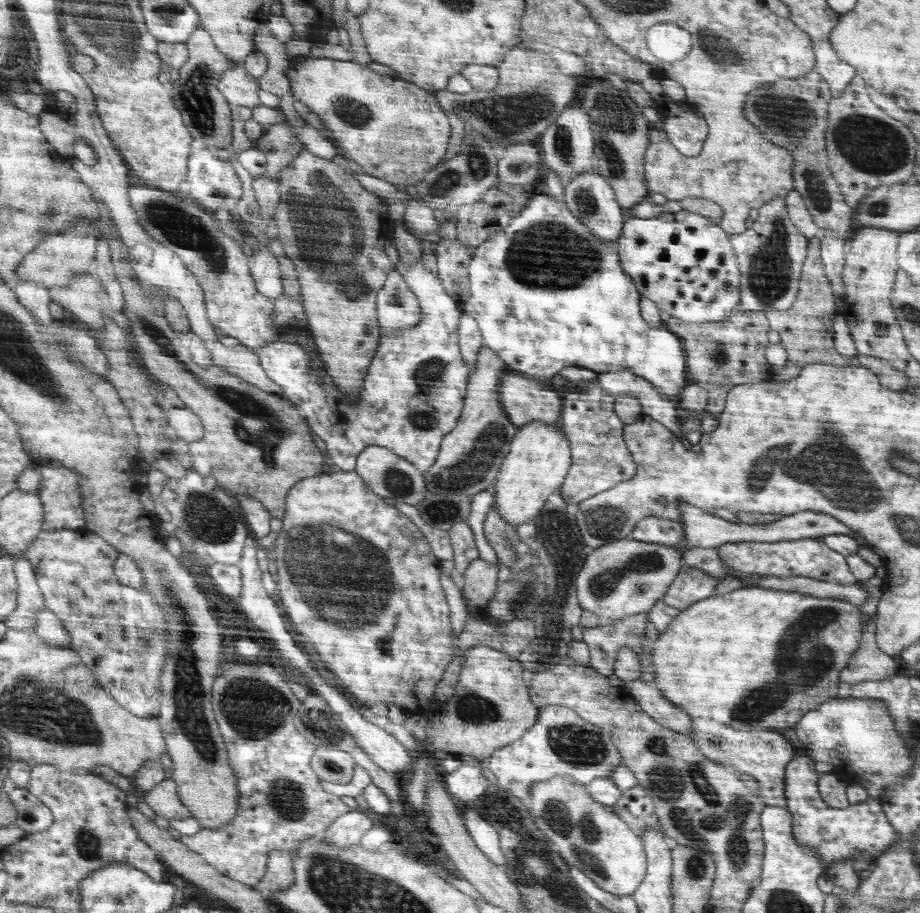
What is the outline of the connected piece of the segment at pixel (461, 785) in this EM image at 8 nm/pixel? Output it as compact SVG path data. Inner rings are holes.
M466 761L454 771L445 774L444 778L450 795L455 799L460 798L462 802L472 802L478 796L483 796L490 783L481 768Z

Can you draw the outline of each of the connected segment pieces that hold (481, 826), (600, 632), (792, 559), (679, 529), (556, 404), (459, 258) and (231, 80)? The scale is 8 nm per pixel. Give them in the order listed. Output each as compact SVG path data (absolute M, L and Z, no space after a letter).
M466 812L466 825L469 826L469 833L473 834L477 846L490 861L496 865L505 866L508 862L506 853L501 848L500 834L494 830L484 818L480 818L476 812Z
M646 613L609 622L604 626L583 628L583 641L590 653L589 666L607 677L615 671L614 663L621 648L633 649L639 657L643 638L649 643L658 638L658 632L655 632Z
M820 538L780 540L778 542L724 543L717 547L717 553L726 565L747 575L777 576L782 578L807 576L816 580L841 585L854 584L856 582L849 565L849 556L842 556L842 553L830 548Z
M650 515L641 519L631 532L630 538L676 547L678 544L685 543L685 530L679 521Z
M506 368L500 376L498 392L508 420L519 428L534 420L547 424L560 423L562 398L554 390L548 392L548 386L538 380Z
M443 239L434 243L437 269L446 292L456 301L465 302L470 298L469 264L474 249L456 240Z
M236 62L223 74L219 87L232 106L248 106L251 109L260 104L258 83L258 79L248 73L243 62Z

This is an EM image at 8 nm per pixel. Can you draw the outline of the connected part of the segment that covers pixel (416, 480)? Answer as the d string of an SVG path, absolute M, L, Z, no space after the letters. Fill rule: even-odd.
M381 446L366 447L357 457L357 473L365 480L379 497L386 498L386 504L406 504L415 506L429 494L425 476L409 461Z

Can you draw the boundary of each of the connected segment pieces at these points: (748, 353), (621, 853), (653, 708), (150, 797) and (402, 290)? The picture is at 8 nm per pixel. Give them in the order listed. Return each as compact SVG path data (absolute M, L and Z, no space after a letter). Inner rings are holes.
M736 310L726 320L710 323L688 323L671 317L668 321L664 322L664 326L670 329L670 332L676 333L680 340L682 340L684 352L688 354L686 356L686 368L688 368L688 374L690 374L690 382L709 390L710 396L708 396L706 410L710 416L717 418L725 410L729 392L734 387L766 381L766 378L770 378L770 374L772 374L768 357L766 357L768 330L770 328L768 328L768 320L764 316L764 311L743 313L740 310Z
M554 775L545 781L534 783L529 790L530 798L525 800L530 815L534 817L534 825L540 832L556 844L558 854L570 866L584 872L602 890L616 896L634 895L637 888L648 874L648 854L645 852L641 838L614 811L602 804L590 800L586 786L576 784L570 777Z
M641 679L629 681L629 693L634 700L641 701L642 708L658 723L689 736L691 716L679 706L674 706L664 698L658 687Z
M168 778L154 790L146 792L144 801L155 811L156 815L168 820L192 817L192 810L182 801L179 784L174 778Z
M397 269L390 272L384 286L378 291L378 308L376 308L376 314L378 314L378 324L380 324L382 336L414 328L422 320L417 296L408 288L406 281Z

